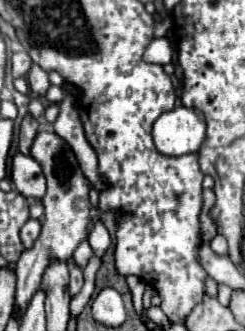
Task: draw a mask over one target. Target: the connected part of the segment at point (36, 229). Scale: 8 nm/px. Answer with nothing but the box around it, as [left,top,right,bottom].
[21,220,41,248]

